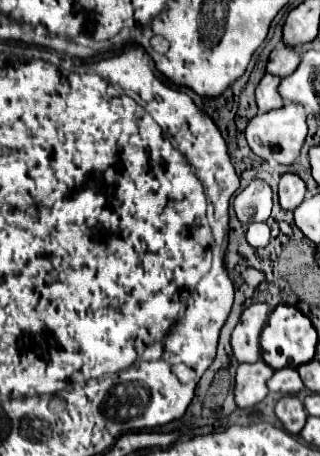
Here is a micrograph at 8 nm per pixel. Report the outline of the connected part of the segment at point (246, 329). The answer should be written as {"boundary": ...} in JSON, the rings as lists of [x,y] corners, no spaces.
{"boundary":[[[256,303],[256,305],[250,305],[248,309],[244,309],[244,313],[232,333],[232,351],[240,363],[254,363],[260,359],[258,337],[260,337],[260,331],[262,331],[270,311],[272,311],[272,307],[266,303]]]}

